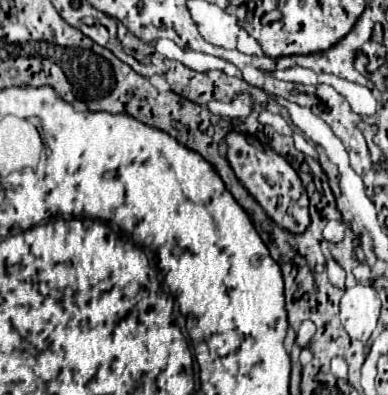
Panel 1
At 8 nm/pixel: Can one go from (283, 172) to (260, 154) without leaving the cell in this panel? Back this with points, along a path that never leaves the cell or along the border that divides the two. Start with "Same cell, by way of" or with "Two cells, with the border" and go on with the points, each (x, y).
Same cell, by way of (274, 159)

